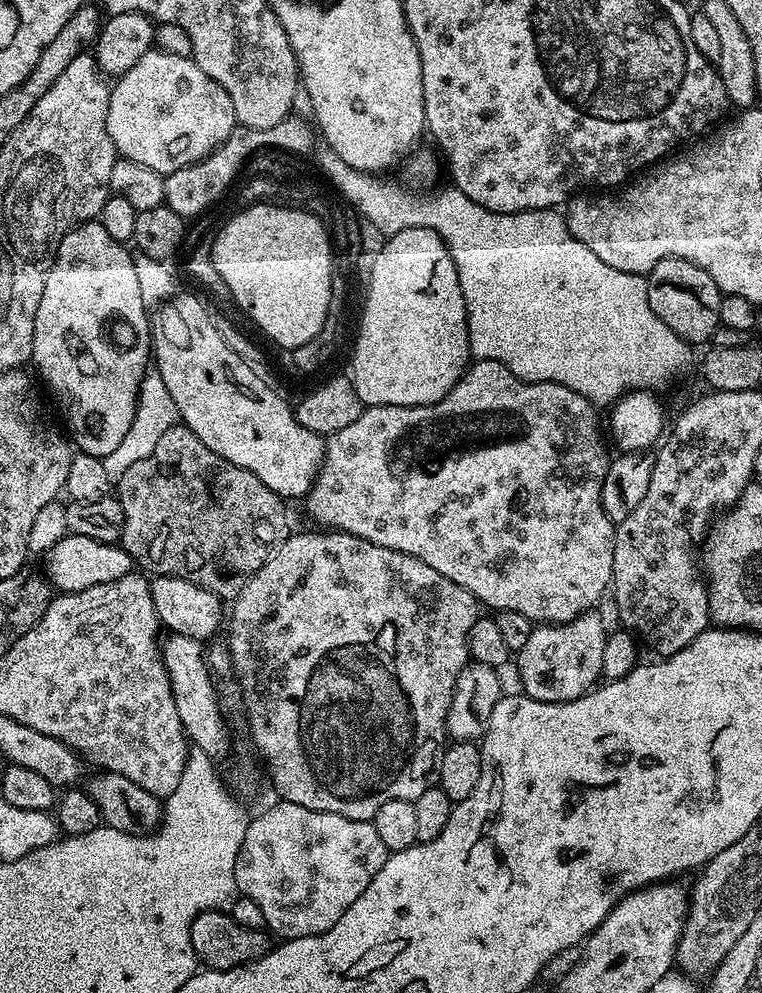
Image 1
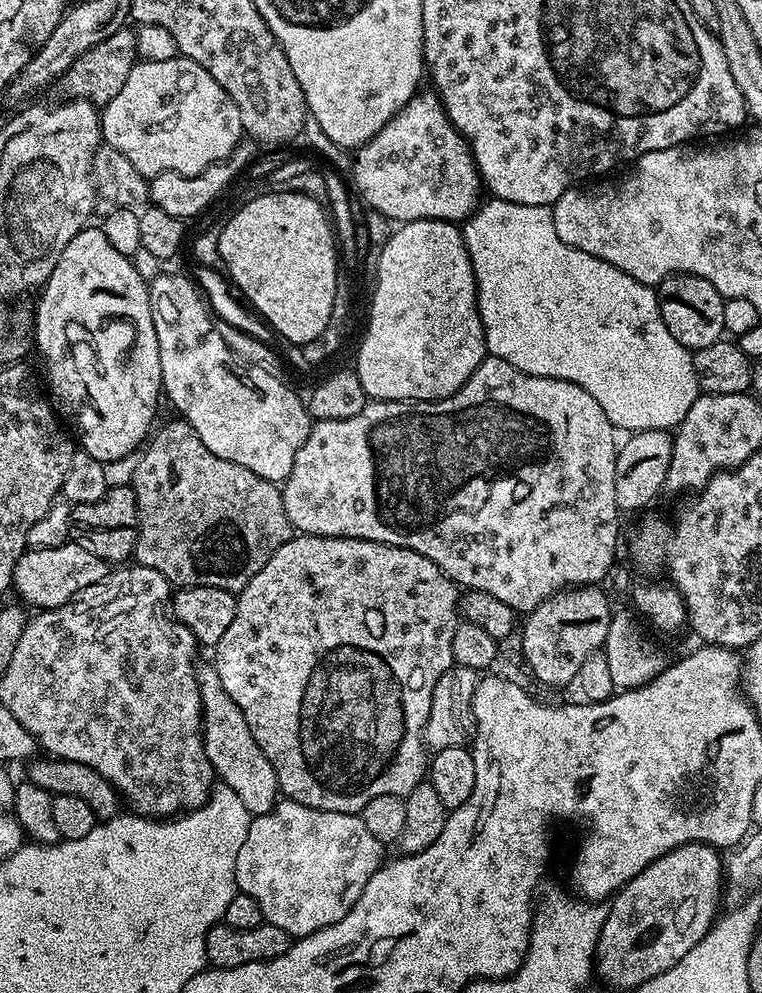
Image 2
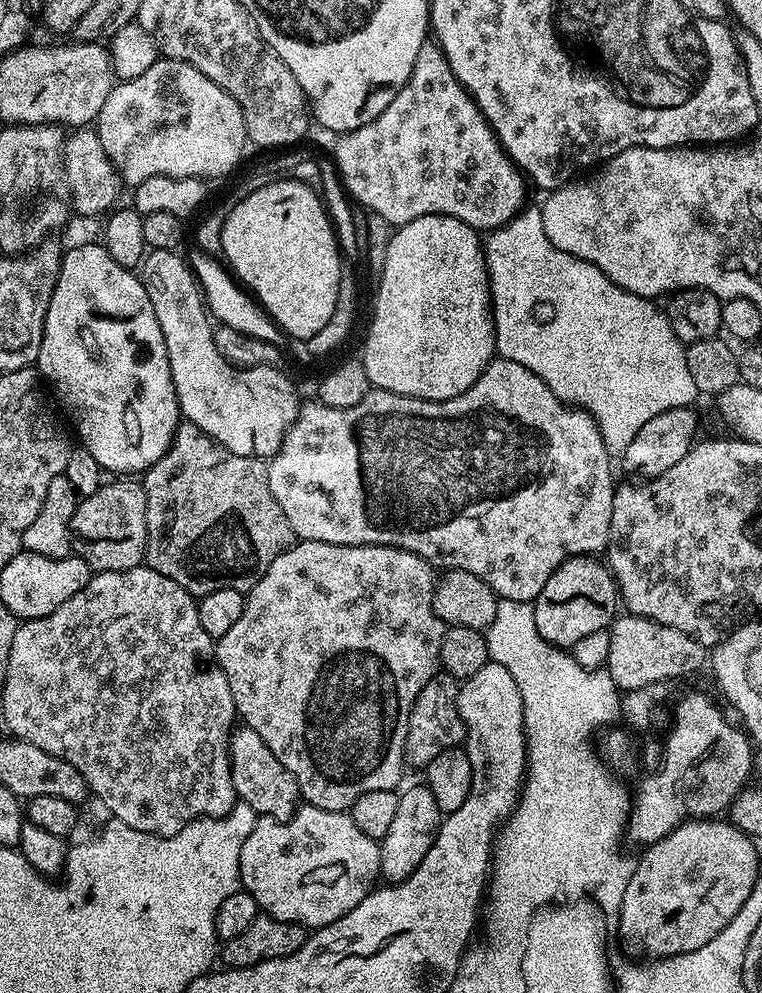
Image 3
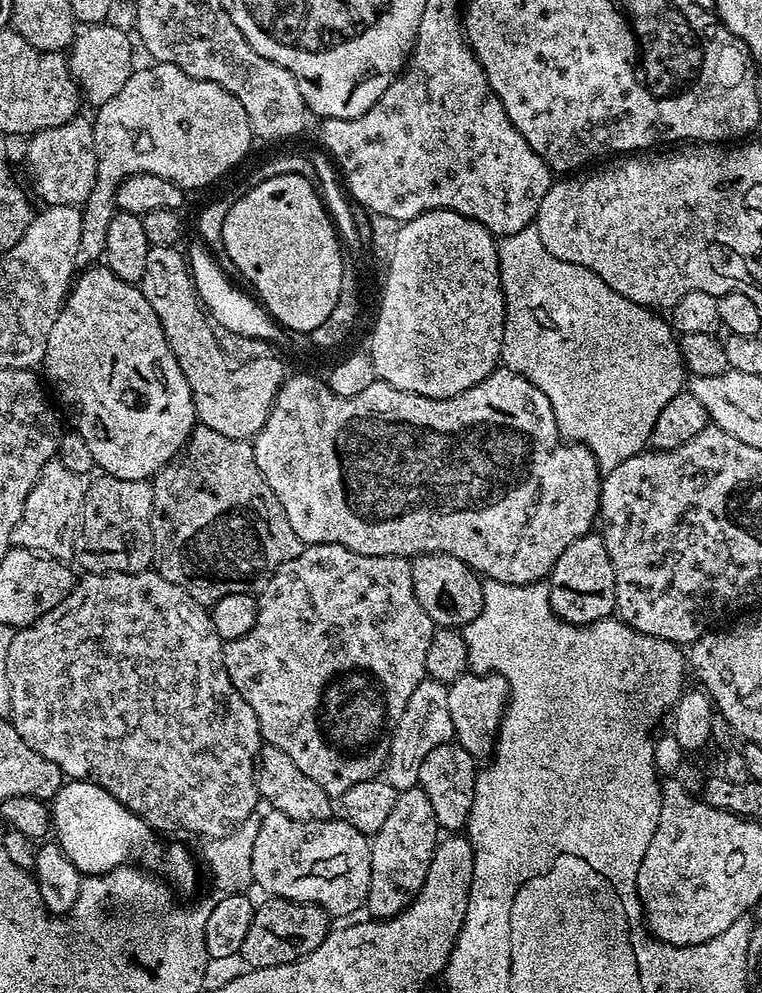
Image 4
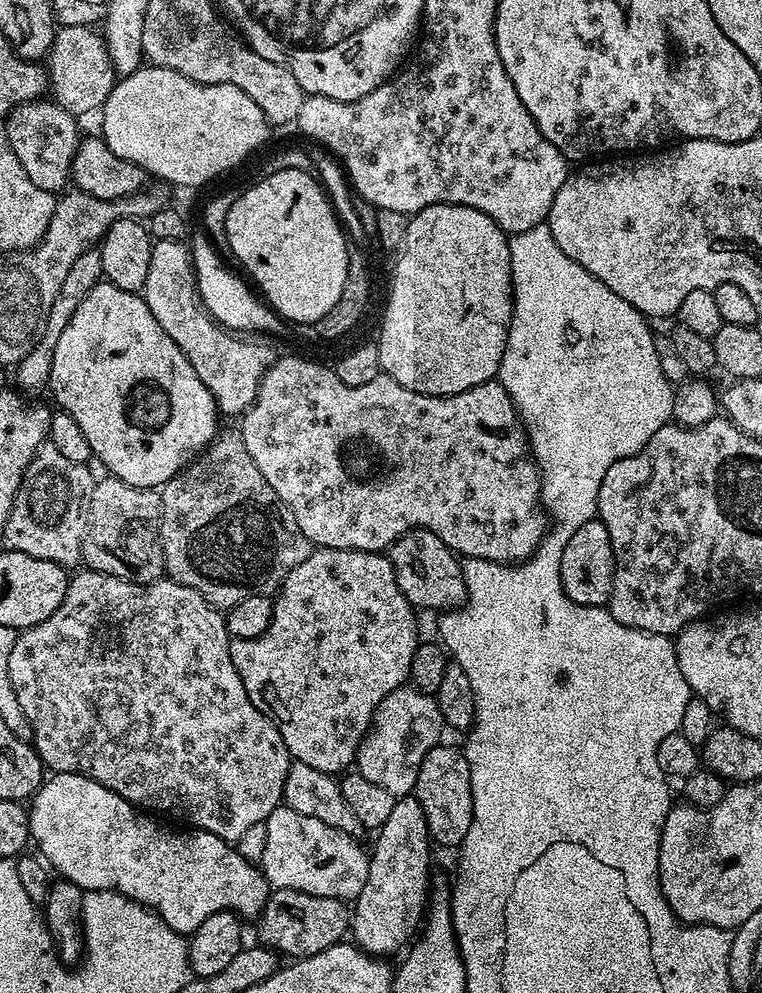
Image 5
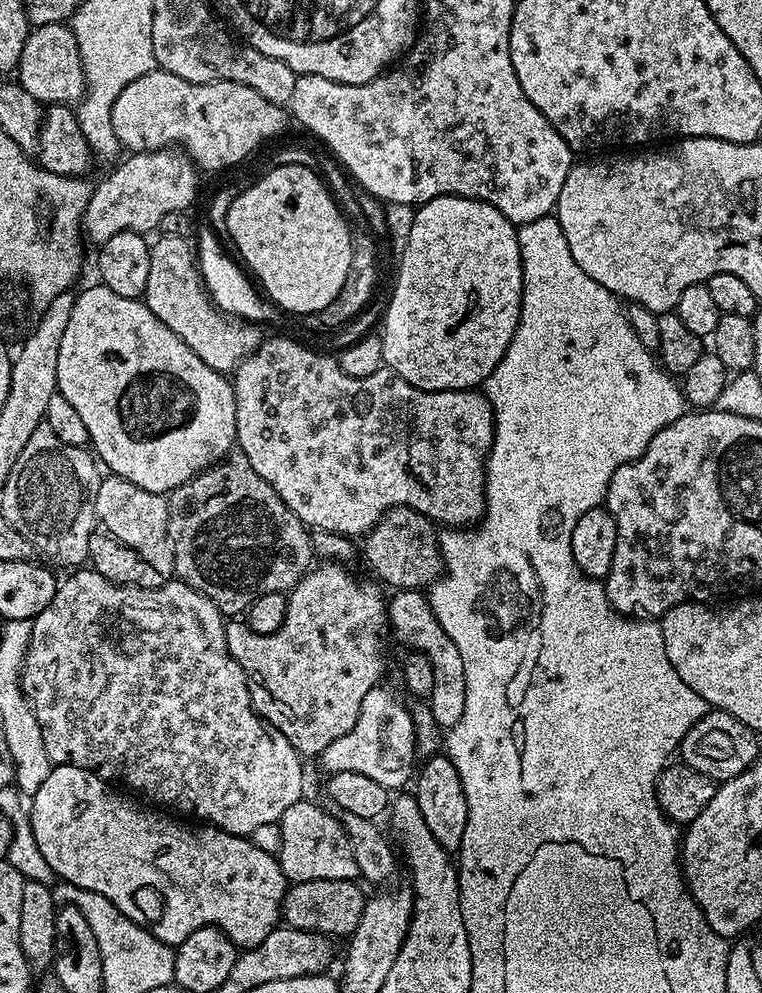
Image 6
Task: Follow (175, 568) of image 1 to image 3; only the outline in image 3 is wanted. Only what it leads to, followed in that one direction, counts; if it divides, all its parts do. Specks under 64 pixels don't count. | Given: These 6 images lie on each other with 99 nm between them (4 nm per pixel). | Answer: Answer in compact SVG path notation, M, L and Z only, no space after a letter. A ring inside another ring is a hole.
M181 422L162 458L143 473L146 494L147 567L178 582L193 598L214 590L238 590L247 594L258 578L270 570L270 562L294 543L292 527L282 514L282 506L270 494L268 465L261 457L243 456L226 450L211 440L198 426Z

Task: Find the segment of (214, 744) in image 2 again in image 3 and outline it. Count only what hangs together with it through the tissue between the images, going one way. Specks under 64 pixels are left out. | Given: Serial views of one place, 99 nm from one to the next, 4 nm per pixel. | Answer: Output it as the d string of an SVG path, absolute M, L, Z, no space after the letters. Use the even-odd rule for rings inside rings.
M240 726L228 738L228 757L230 758L230 774L234 782L234 790L239 803L250 806L257 817L269 816L275 820L288 820L297 810L302 797L298 790L298 782L294 782L294 774L274 758L270 746L254 734L247 726Z

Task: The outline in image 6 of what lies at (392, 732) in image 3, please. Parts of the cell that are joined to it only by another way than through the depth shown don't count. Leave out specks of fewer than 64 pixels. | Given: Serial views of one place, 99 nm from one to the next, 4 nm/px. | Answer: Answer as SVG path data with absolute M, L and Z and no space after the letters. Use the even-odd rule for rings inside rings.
M336 562L317 563L307 573L306 585L308 584L308 588L297 586L287 593L288 609L286 610L286 618L282 622L280 629L274 634L254 634L248 629L247 623L240 621L239 624L236 621L239 619L236 618L229 619L224 625L226 646L230 650L234 662L238 662L238 666L242 666L242 670L248 676L248 689L256 712L263 716L269 724L273 724L279 732L286 734L290 746L294 746L301 757L304 758L308 758L308 756L312 756L312 758L319 757L320 753L326 750L326 746L330 746L330 742L338 742L338 738L342 738L342 734L350 731L354 726L354 722L358 720L358 710L362 710L362 698L366 698L366 694L370 694L370 690L383 681L380 679L384 676L384 639L389 639L390 636L385 589L371 579L368 579L369 581L360 581L354 573L347 572L344 568L347 567Z

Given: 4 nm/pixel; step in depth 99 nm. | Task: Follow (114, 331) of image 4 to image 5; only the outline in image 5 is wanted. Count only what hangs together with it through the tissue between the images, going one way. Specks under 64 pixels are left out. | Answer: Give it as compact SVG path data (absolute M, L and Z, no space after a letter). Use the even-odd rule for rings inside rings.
M99 282L93 286L86 294L86 298L79 303L78 310L74 311L74 316L67 323L66 330L62 331L58 344L54 346L53 365L50 366L47 387L52 388L53 398L60 403L57 405L63 411L71 414L74 422L78 422L78 426L82 426L82 434L86 434L86 442L90 442L93 457L97 461L100 459L108 467L107 471L111 475L117 476L119 480L130 486L159 489L167 480L177 476L181 468L195 460L216 439L218 431L216 403L210 390L206 390L202 378L198 378L198 374L194 374L194 366L190 366L186 354L182 354L182 350L178 350L174 338L170 338L170 334L166 334L166 330L162 330L162 326L158 326L158 318L154 318L154 314L150 314L150 306L146 306L143 295L127 292L107 282Z

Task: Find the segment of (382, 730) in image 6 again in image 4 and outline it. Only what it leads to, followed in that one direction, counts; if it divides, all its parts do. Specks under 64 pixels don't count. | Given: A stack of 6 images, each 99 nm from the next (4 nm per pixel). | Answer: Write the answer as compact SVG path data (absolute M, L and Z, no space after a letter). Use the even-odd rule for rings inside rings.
M424 679L418 686L414 686L414 694L410 694L410 702L406 702L406 710L402 710L402 718L398 718L398 726L392 735L392 750L388 753L386 765L386 779L390 786L394 786L397 792L414 788L419 785L418 766L422 766L422 758L434 750L434 746L447 744L454 737L454 722L450 722L450 698L448 697L448 685L437 680Z

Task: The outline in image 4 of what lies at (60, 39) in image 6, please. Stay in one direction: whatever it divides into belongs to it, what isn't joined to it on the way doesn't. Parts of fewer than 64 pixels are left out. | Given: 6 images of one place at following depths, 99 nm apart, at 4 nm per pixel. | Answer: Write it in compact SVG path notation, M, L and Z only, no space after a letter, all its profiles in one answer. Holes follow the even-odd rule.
M112 22L89 24L79 29L71 48L67 49L68 69L71 70L72 77L78 81L83 99L87 103L89 100L92 106L110 102L110 98L114 98L114 94L118 94L118 90L122 90L122 86L126 86L126 82L132 77L134 40L129 36L122 29L115 28Z

